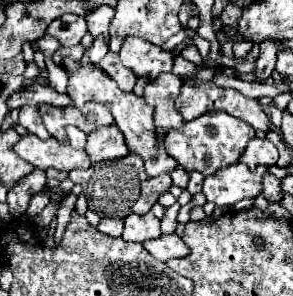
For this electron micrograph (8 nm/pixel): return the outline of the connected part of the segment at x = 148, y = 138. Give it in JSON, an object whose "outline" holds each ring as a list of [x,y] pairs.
{"outline":[[[64,59],[64,69],[68,73],[68,95],[70,99],[74,101],[76,107],[82,107],[84,103],[88,101],[94,101],[94,103],[102,103],[104,107],[108,107],[114,115],[114,121],[118,125],[118,129],[124,133],[126,137],[126,145],[130,147],[132,153],[140,155],[142,161],[144,161],[144,167],[146,167],[146,173],[150,177],[156,177],[160,173],[170,173],[178,167],[178,163],[174,159],[170,159],[170,155],[166,153],[164,147],[160,147],[160,135],[156,133],[156,127],[154,127],[154,109],[150,105],[146,105],[146,101],[142,97],[136,97],[134,93],[124,93],[118,89],[118,85],[104,73],[104,71],[98,71],[94,65],[80,65],[78,61],[72,61],[72,59]]]}

